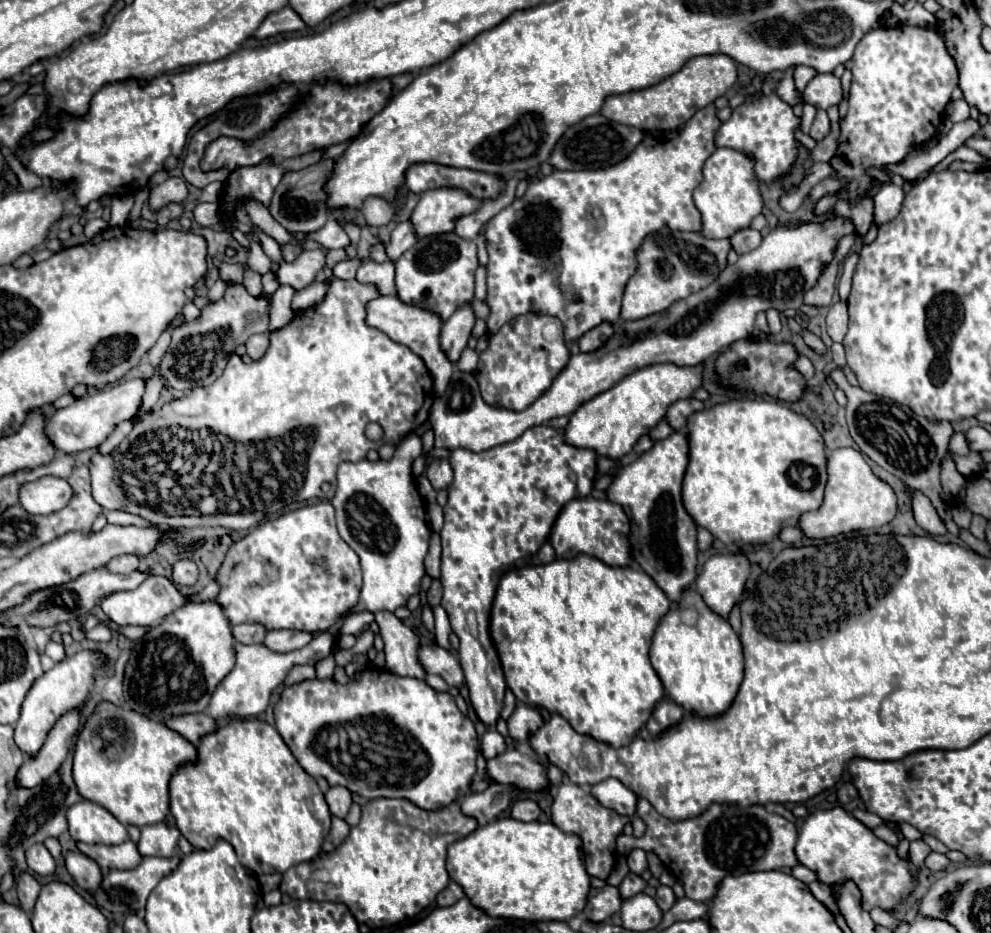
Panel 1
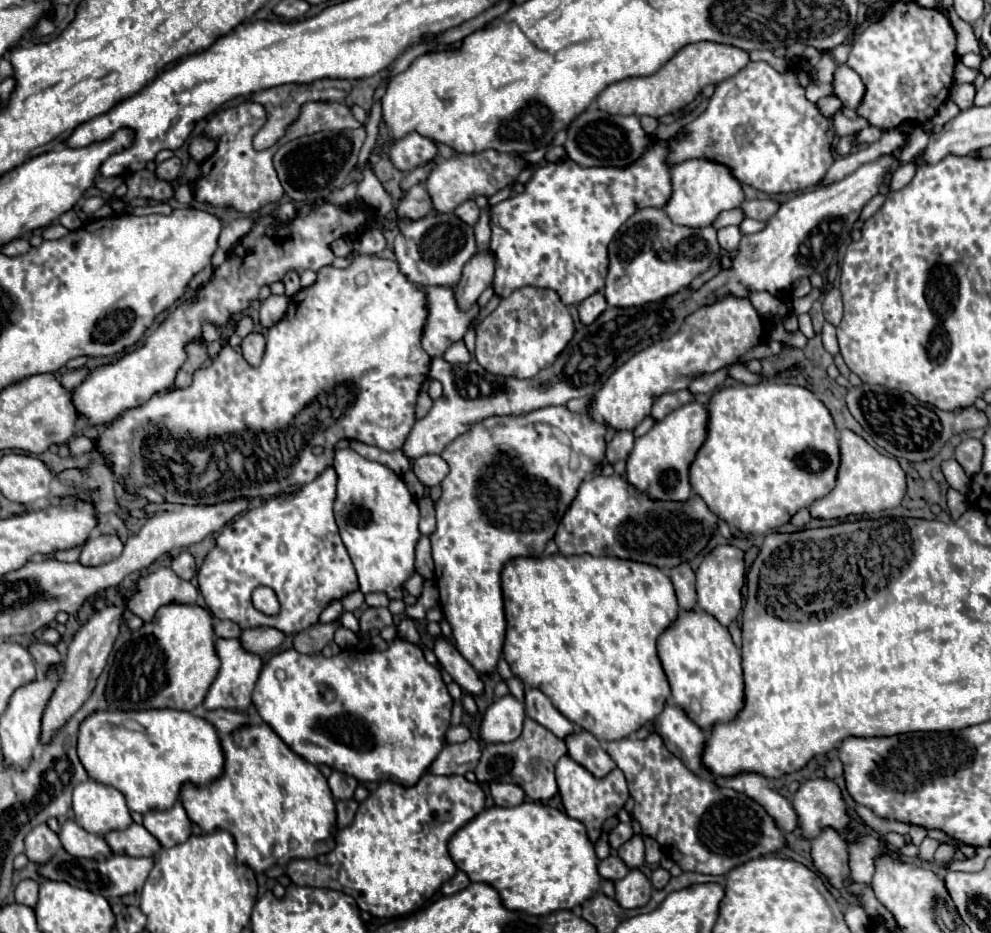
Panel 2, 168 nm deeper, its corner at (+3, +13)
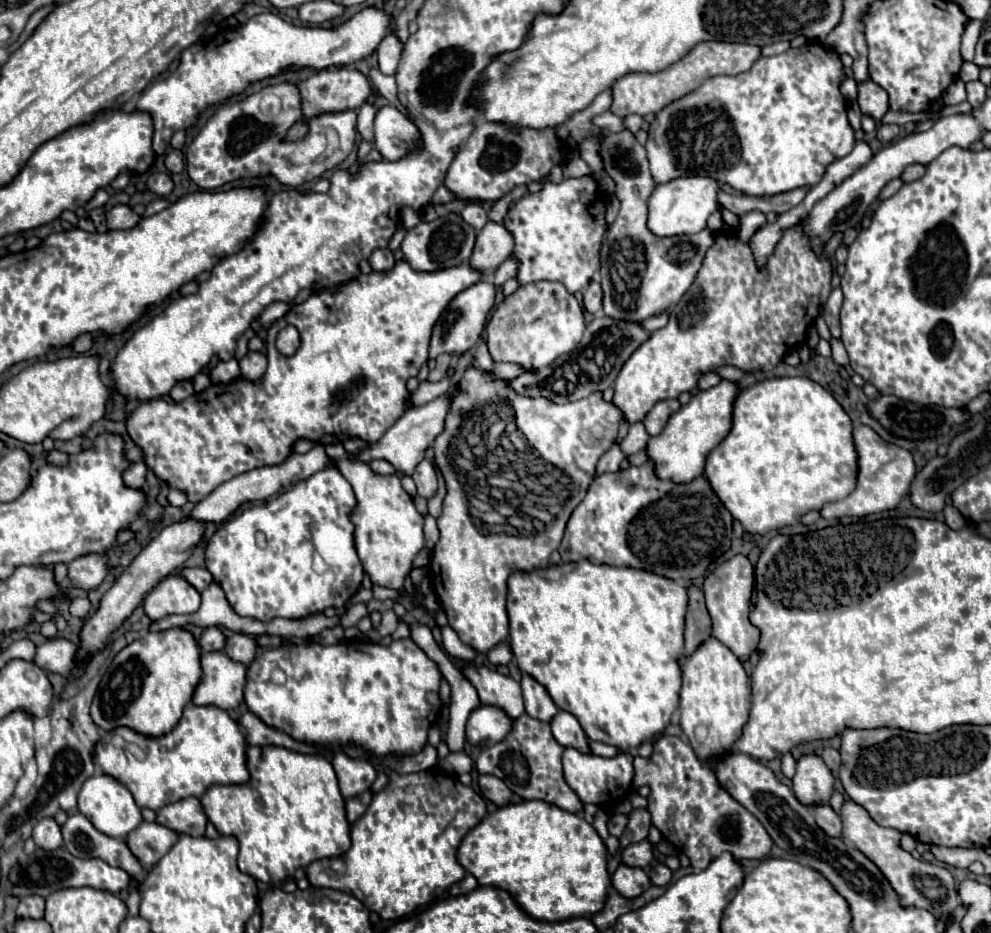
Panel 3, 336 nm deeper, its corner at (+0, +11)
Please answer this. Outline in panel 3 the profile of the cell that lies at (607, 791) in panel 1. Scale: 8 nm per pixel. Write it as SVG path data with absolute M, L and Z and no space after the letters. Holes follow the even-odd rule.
M559 711L551 719L551 731L553 731L553 737L559 741L559 745L563 745L563 747L575 747L575 749L579 749L583 753L589 753L585 731L581 729L579 721L571 713Z

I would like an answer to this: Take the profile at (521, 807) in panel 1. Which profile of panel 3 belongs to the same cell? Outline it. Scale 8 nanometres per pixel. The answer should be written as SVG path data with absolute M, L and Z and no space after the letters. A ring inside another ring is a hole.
M479 775L479 789L483 793L483 797L487 797L489 801L493 801L495 805L503 807L511 801L511 791L507 789L507 785L503 781L499 781L499 777L495 775Z

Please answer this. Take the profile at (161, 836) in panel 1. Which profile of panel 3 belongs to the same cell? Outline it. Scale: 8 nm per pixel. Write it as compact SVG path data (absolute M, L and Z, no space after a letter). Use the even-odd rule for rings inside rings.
M187 797L183 801L159 809L157 821L177 833L191 837L201 837L207 829L207 815L197 797Z

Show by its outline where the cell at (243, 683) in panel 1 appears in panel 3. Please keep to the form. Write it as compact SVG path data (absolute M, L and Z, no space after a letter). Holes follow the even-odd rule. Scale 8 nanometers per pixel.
M213 651L213 653L201 653L201 671L203 671L203 677L199 679L193 699L191 699L195 705L217 705L221 709L231 711L243 701L243 687L247 683L247 667L245 665L231 661L221 651Z

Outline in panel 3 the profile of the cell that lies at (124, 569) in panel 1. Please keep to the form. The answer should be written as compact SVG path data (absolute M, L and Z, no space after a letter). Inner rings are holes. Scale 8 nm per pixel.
M85 555L67 563L69 587L81 587L85 591L95 589L107 575L107 555Z

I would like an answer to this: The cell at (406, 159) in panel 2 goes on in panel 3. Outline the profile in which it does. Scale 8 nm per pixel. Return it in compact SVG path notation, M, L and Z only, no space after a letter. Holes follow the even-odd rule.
M383 105L375 113L373 121L375 141L373 147L387 161L397 161L409 151L413 151L419 143L419 131L415 125L393 105Z

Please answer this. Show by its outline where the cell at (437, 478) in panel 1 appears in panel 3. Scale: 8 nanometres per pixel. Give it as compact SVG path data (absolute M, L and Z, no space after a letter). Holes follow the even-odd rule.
M427 451L425 459L417 465L415 473L413 473L413 481L417 485L417 493L423 499L431 499L437 493L437 473L433 467L433 453Z

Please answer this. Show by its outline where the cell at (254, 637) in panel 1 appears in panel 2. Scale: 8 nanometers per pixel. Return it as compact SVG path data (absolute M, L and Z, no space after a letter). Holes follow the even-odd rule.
M216 621L214 625L216 629L216 637L226 637L226 639L238 639L242 635L242 629L238 623L232 623L232 621Z

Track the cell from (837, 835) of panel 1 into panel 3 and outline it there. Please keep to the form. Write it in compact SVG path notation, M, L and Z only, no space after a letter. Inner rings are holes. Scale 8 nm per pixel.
M801 755L795 765L793 793L803 805L829 803L833 793L833 775L819 755Z

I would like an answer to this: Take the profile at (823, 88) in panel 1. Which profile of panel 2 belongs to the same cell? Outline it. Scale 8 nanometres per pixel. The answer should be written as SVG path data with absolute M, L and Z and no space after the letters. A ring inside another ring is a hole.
M838 65L832 79L834 95L850 109L856 109L860 105L860 99L864 95L864 83L856 71L852 71L848 65Z

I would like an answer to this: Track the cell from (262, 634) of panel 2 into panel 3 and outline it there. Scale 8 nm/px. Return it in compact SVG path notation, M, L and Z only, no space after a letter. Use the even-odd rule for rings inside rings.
M233 633L231 637L227 637L223 653L233 659L239 661L243 665L249 665L255 659L255 639L251 635L243 635L243 633Z

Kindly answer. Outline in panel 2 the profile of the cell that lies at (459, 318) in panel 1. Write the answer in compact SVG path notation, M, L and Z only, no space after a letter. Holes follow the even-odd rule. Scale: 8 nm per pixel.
M476 253L462 271L462 279L456 285L456 301L460 303L462 311L468 311L480 297L480 293L492 285L494 279L494 259L492 253Z

